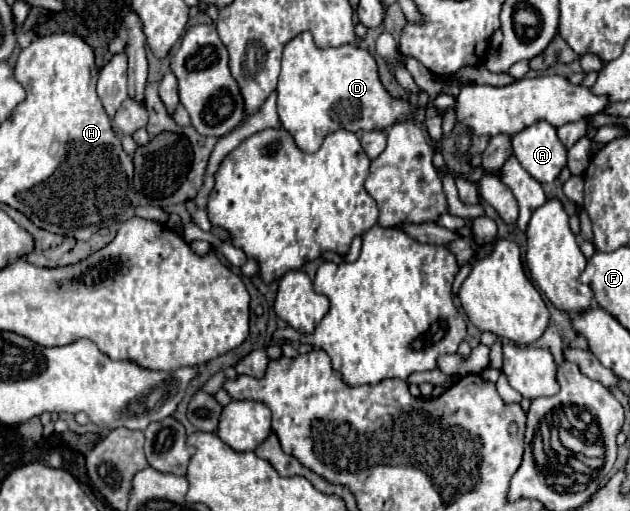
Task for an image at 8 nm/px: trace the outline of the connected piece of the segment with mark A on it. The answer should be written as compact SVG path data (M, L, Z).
M538 121L538 123L526 127L524 131L516 133L512 137L512 149L514 149L514 155L520 161L520 165L540 183L552 183L560 175L562 167L566 165L566 149L560 143L560 139L556 137L556 129L546 121Z

